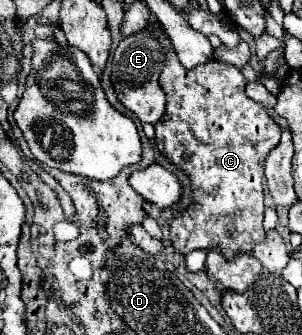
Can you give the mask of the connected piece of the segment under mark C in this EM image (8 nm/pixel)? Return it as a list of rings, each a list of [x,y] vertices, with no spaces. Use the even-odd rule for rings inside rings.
[[[156,23],[152,33],[164,43],[166,49],[166,67],[160,75],[160,85],[166,93],[166,113],[156,123],[156,143],[164,157],[168,157],[176,167],[180,167],[192,179],[194,205],[174,217],[170,233],[172,245],[182,255],[188,255],[194,249],[214,249],[218,247],[226,259],[234,259],[236,253],[250,253],[258,241],[264,239],[264,159],[268,151],[272,151],[280,143],[280,127],[270,119],[264,107],[252,101],[246,93],[246,79],[242,71],[230,63],[208,61],[206,65],[198,65],[192,71],[186,71],[174,49],[172,41],[164,33],[162,25]]]

